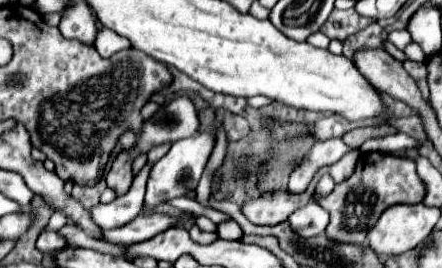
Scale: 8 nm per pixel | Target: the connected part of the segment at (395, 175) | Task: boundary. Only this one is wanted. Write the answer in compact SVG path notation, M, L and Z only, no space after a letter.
M367 152L359 156L357 168L351 178L337 184L335 190L325 196L319 204L331 214L331 222L325 230L325 236L333 238L333 242L349 242L349 244L363 244L367 232L375 226L381 212L393 204L417 204L425 196L425 186L421 184L415 162L381 154L381 152Z

